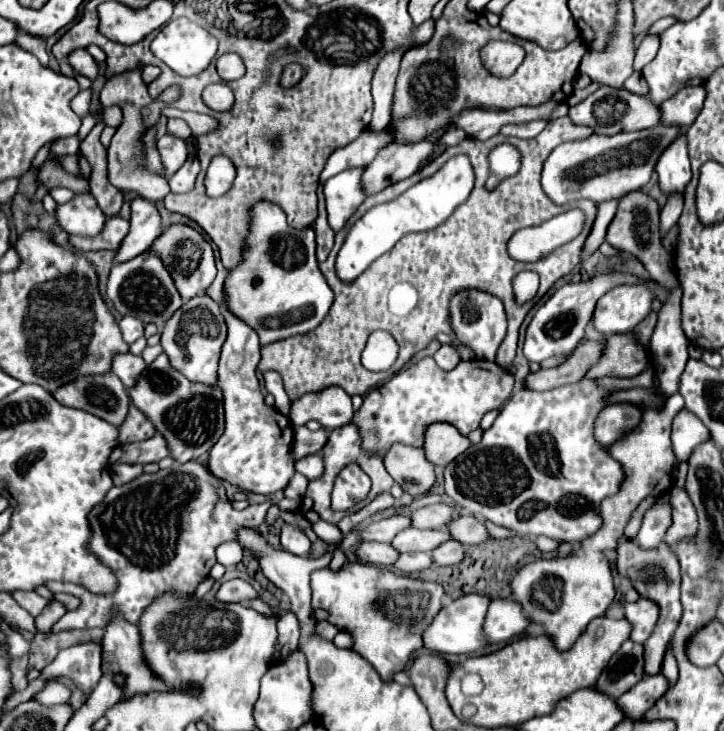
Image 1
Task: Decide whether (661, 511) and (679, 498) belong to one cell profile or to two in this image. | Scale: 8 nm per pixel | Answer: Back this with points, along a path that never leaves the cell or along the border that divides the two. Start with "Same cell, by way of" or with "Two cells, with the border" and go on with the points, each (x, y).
Two cells, with the border (664, 542), (665, 535), (667, 534), (669, 527), (673, 524), (670, 492)

